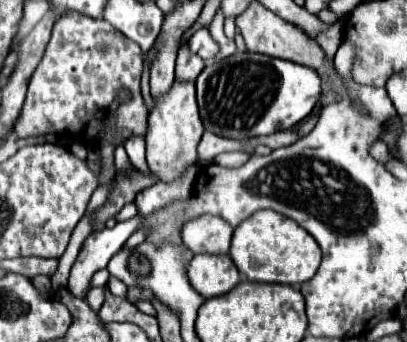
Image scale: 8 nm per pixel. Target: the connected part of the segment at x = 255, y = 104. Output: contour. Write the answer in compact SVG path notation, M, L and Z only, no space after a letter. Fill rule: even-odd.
M243 52L205 66L197 78L197 104L207 130L225 138L247 140L299 124L319 102L321 90L323 78L309 66Z

